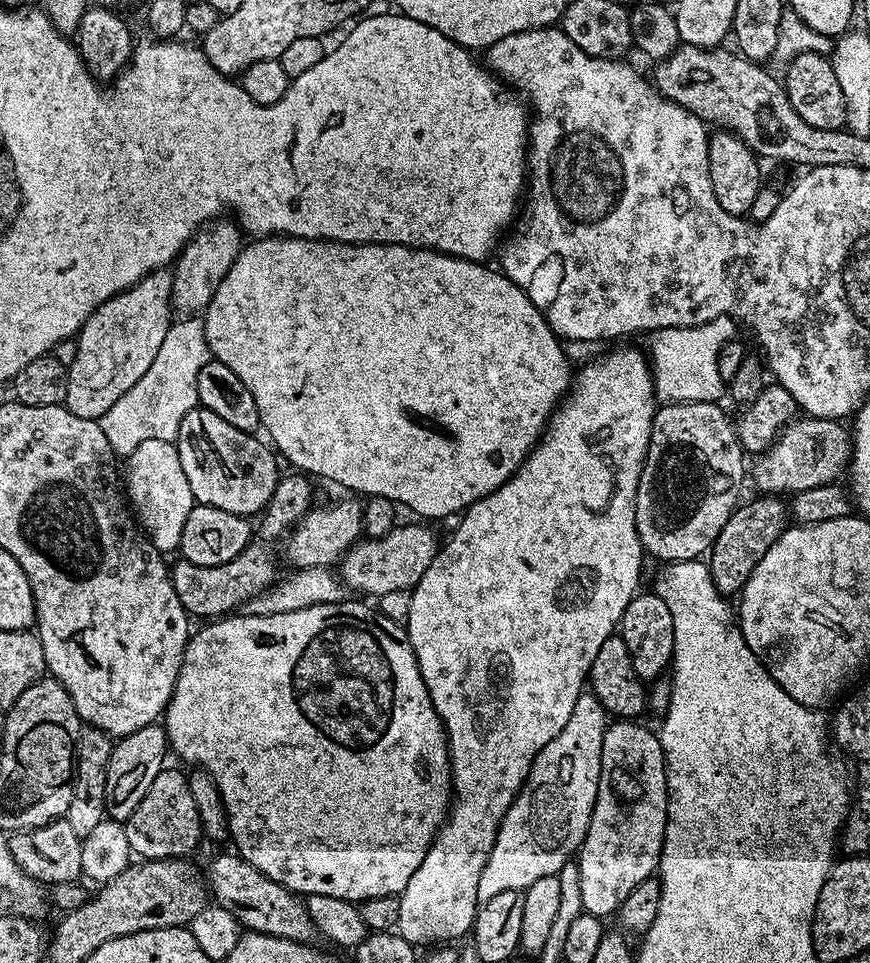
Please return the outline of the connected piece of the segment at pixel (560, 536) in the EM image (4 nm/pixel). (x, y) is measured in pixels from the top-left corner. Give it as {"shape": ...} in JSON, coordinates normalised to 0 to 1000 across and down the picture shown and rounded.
{"shape":[[[708,361],[705,366],[697,366],[675,375],[668,381],[671,383],[661,387],[655,406],[634,430],[632,443],[626,448],[621,460],[611,466],[611,470],[603,476],[593,493],[559,517],[533,529],[528,537],[529,545],[520,552],[520,562],[502,572],[499,584],[490,588],[490,596],[485,596],[477,611],[472,612],[474,623],[469,626],[471,638],[467,641],[469,666],[478,680],[480,696],[490,708],[494,729],[499,729],[499,737],[506,742],[510,760],[515,763],[515,787],[520,790],[522,819],[522,834],[509,858],[498,868],[494,883],[490,891],[485,891],[485,899],[476,903],[476,912],[467,916],[467,924],[459,929],[457,971],[475,982],[510,982],[520,978],[515,976],[524,976],[533,971],[537,973],[544,967],[548,942],[553,938],[554,899],[559,899],[559,891],[563,891],[563,883],[570,873],[570,863],[575,861],[577,849],[592,833],[600,815],[607,811],[614,787],[628,775],[628,771],[637,771],[637,766],[646,762],[646,754],[655,750],[660,729],[664,729],[664,725],[672,718],[676,697],[683,682],[687,680],[692,667],[697,667],[697,663],[701,663],[709,655],[720,629],[737,610],[734,606],[738,570],[733,555],[729,551],[729,512],[733,509],[736,499],[738,471],[745,468],[745,445],[756,423],[754,402],[748,395],[749,380],[741,367],[739,370],[731,361]]]}

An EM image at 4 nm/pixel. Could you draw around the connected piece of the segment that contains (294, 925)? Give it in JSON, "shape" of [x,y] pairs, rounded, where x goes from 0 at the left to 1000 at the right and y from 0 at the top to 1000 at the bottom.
{"shape":[[[275,887],[266,888],[253,889],[249,893],[241,894],[237,900],[237,913],[246,938],[264,945],[264,949],[274,953],[277,965],[357,981],[366,969],[361,957],[356,957],[356,949],[346,931],[306,912],[306,908],[292,903],[292,899],[287,899],[287,895],[279,893]]]}

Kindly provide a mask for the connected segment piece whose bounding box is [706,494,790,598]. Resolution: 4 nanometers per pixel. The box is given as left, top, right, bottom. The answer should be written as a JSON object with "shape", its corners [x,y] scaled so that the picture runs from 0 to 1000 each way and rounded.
{"shape":[[[874,513],[870,516],[870,519],[856,518],[843,530],[834,546],[830,546],[830,555],[825,555],[811,577],[823,614],[833,621],[845,620],[855,614],[855,606],[862,600],[867,588],[876,584],[880,571],[890,567],[890,563],[908,544],[907,524],[902,520],[900,523],[895,514]]]}

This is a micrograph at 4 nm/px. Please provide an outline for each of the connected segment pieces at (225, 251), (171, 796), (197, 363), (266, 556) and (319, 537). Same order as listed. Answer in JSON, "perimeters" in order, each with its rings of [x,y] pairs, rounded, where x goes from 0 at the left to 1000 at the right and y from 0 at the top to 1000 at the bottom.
{"perimeters":[[[[249,227],[240,231],[221,244],[214,256],[207,261],[207,265],[200,271],[198,285],[198,318],[207,326],[230,326],[239,319],[241,309],[246,309],[246,301],[260,289],[264,276],[274,268],[278,256],[278,238],[275,232],[266,227]]],[[[191,795],[177,808],[172,820],[168,820],[159,841],[149,845],[143,856],[143,865],[149,874],[153,886],[166,893],[200,893],[215,890],[233,871],[231,852],[226,837],[218,825],[215,805],[198,795]]],[[[207,330],[193,340],[172,384],[168,384],[114,436],[117,451],[122,451],[122,459],[126,459],[134,475],[145,476],[171,455],[201,458],[209,434],[229,421],[228,388],[240,373],[233,331]]],[[[294,559],[291,560],[284,569],[278,571],[278,575],[274,580],[255,584],[251,588],[228,588],[217,582],[203,580],[203,586],[199,585],[195,590],[200,617],[205,617],[205,625],[209,625],[209,629],[215,633],[217,641],[239,640],[234,642],[256,642],[279,632],[285,624],[292,622],[293,619],[298,619],[318,604],[317,577],[320,582],[318,566],[316,569],[315,566],[302,565],[299,559]]],[[[413,518],[391,519],[378,528],[366,528],[353,532],[347,540],[325,558],[324,577],[332,582],[337,591],[390,587],[391,579],[401,573],[415,560],[417,548],[418,524]]]]}

